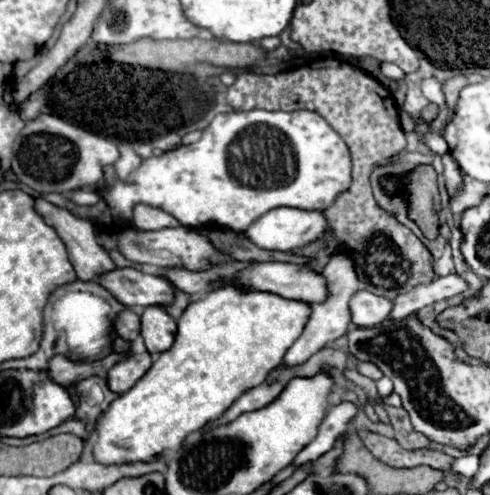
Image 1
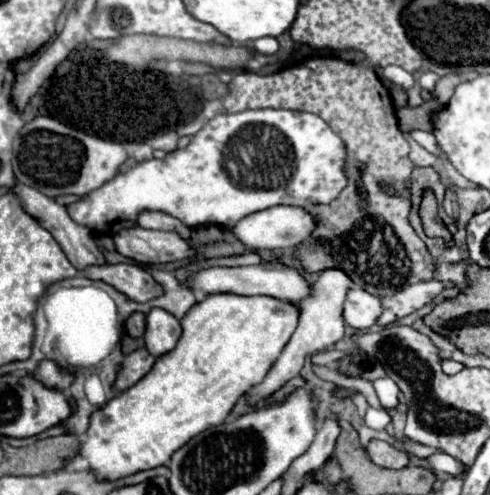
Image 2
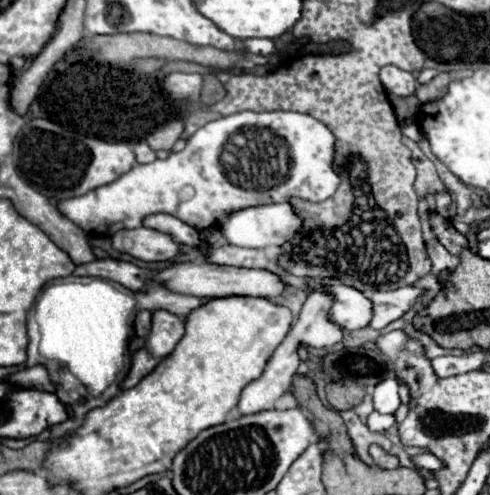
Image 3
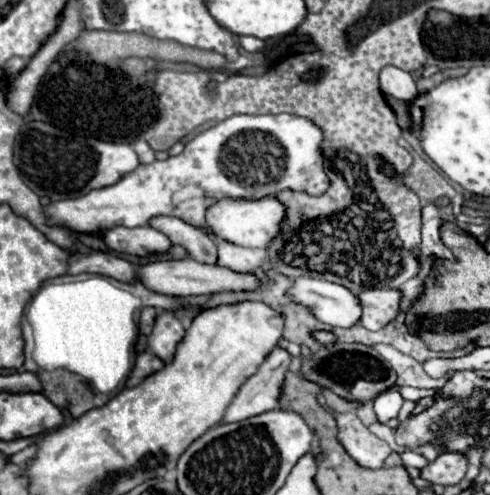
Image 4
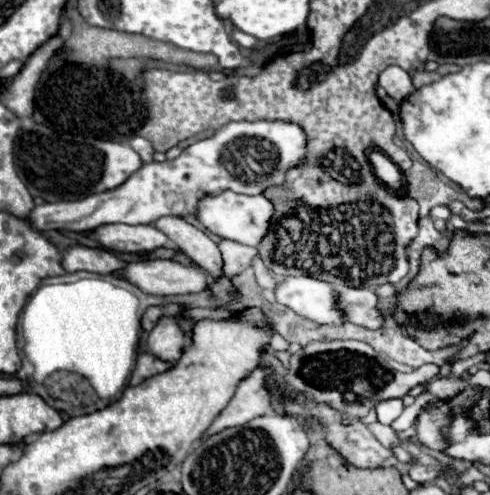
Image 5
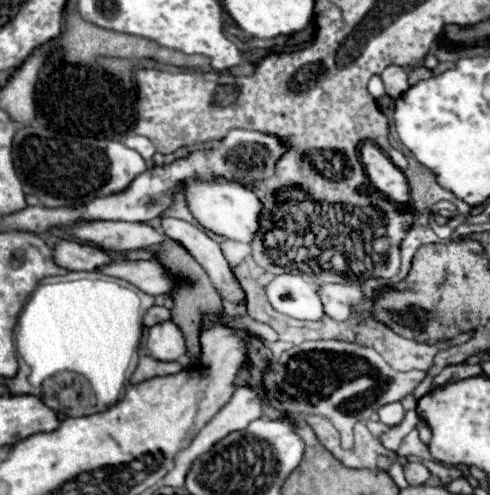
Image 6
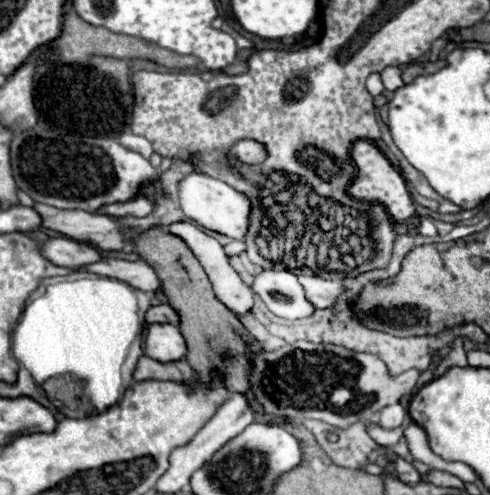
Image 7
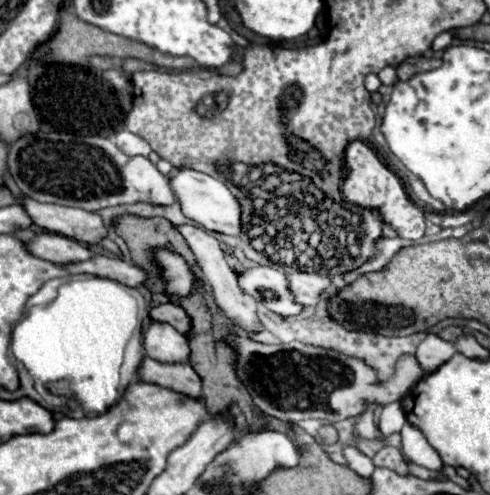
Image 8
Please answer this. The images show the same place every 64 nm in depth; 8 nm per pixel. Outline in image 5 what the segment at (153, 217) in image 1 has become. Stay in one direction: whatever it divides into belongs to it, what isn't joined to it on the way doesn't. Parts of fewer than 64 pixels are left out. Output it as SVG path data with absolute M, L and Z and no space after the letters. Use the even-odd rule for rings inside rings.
M162 216L154 222L158 230L162 230L178 250L182 250L192 262L204 268L214 280L222 278L222 254L218 244L196 226L188 224L180 216Z

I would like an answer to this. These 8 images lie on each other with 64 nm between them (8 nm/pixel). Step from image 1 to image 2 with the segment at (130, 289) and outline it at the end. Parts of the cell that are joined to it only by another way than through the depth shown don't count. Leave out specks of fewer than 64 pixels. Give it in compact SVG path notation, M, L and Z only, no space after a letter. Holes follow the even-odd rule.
M100 264L84 268L82 276L112 284L116 290L124 292L128 298L136 302L152 300L162 292L160 284L156 284L154 278L136 264Z

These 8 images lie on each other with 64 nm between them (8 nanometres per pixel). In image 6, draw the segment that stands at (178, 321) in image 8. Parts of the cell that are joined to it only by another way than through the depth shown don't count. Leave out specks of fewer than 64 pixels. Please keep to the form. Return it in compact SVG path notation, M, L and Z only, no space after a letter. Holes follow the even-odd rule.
M152 306L144 316L144 326L150 328L150 326L164 322L164 320L170 320L170 310L164 308L164 306Z

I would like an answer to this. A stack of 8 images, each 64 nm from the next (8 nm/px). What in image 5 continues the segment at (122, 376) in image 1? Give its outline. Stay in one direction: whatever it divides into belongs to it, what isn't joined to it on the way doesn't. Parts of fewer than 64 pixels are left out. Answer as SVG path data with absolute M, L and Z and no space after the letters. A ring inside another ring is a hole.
M140 354L140 356L138 356L136 370L134 370L132 376L130 376L130 386L136 386L136 384L140 384L142 380L146 380L146 378L150 378L150 376L162 374L162 372L166 372L168 368L172 368L170 362L158 360L158 358L152 356L152 354Z

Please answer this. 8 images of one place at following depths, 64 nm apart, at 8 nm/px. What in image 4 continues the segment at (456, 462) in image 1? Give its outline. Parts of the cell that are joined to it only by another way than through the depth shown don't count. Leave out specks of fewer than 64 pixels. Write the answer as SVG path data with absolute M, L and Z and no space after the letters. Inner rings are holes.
M410 450L402 452L400 458L402 458L402 464L404 464L406 468L408 468L408 466L412 466L412 468L424 468L424 466L428 464L428 460L426 460L424 456L420 456L420 454L416 454L416 452L410 452Z

